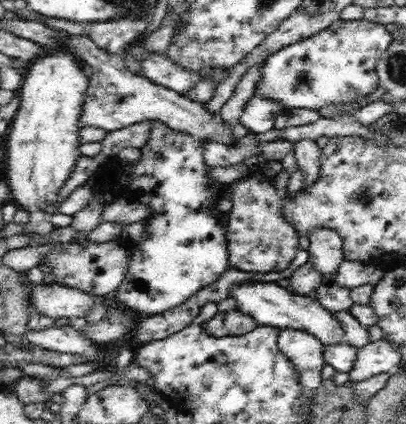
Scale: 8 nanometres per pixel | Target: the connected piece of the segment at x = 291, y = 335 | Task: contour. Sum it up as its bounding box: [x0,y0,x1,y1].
[278,328,323,401]

